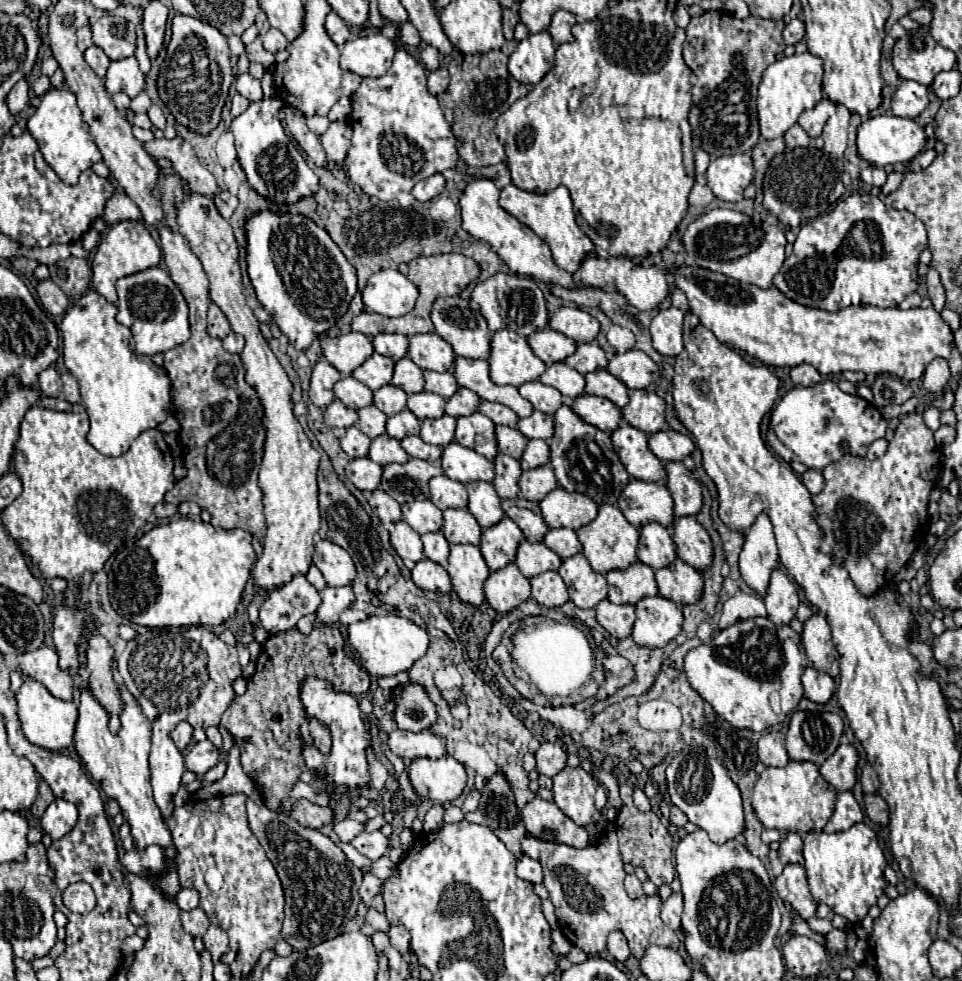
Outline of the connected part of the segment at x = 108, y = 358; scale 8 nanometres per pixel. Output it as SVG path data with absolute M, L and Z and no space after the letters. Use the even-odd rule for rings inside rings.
M89 290L83 294L67 312L61 322L63 332L63 360L67 370L77 378L81 388L83 406L91 420L91 430L87 434L87 440L95 450L99 450L105 456L119 456L129 450L129 446L135 442L135 438L143 430L157 428L165 418L173 412L173 400L171 400L171 382L167 378L167 370L163 366L157 366L149 356L139 356L133 350L133 334L127 326L119 324L115 320L117 306L109 304L103 296L99 296L95 290Z

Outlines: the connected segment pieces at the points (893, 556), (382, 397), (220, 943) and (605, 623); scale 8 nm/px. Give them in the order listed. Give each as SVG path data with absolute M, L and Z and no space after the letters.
M907 414L897 426L887 454L881 458L867 460L861 456L845 454L839 462L833 462L823 470L825 488L813 496L817 524L823 530L819 550L823 550L827 556L833 556L841 566L845 566L849 578L861 594L871 596L885 588L893 576L909 564L913 552L919 548L919 542L923 542L923 534L929 530L927 502L929 492L935 488L935 464L941 468L941 452L935 446L933 432L923 424L923 418L919 414Z
M383 386L375 392L375 406L385 412L387 416L399 414L407 408L407 394L403 390L399 390L397 386Z
M209 926L207 934L203 936L203 942L205 942L205 948L209 950L209 954L213 958L213 964L217 964L221 960L221 956L229 952L227 932L219 930L219 926Z
M603 600L597 604L597 622L613 636L613 638L627 638L631 634L635 622L635 608L629 604L613 604Z

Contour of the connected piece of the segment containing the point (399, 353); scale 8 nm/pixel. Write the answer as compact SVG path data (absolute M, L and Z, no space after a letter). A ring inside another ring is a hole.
M377 334L373 338L373 346L375 346L375 352L389 356L393 360L399 360L407 356L409 338L403 334Z

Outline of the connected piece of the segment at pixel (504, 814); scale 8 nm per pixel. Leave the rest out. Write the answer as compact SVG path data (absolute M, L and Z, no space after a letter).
M495 774L481 794L477 812L465 814L467 822L483 824L487 828L511 828L519 820L519 810L515 806L513 790L503 774Z

